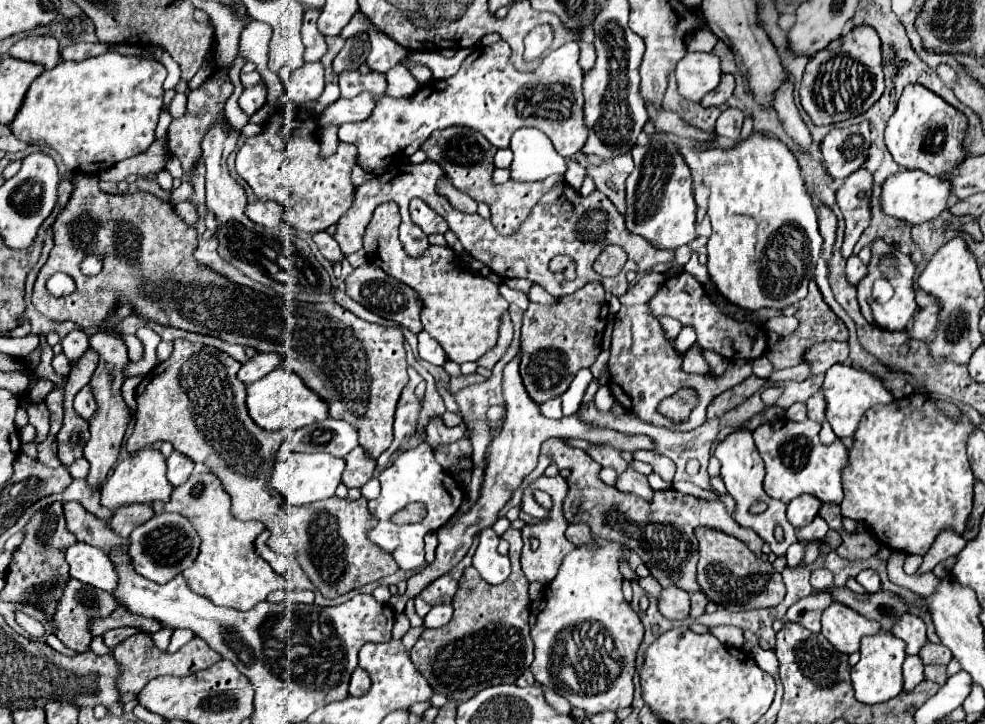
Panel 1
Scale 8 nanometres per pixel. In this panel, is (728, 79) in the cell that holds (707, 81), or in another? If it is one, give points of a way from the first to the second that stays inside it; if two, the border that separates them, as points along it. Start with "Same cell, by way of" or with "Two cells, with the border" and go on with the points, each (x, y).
Two cells, with the border (700, 103), (700, 100), (705, 95), (713, 92), (718, 87), (723, 73)

